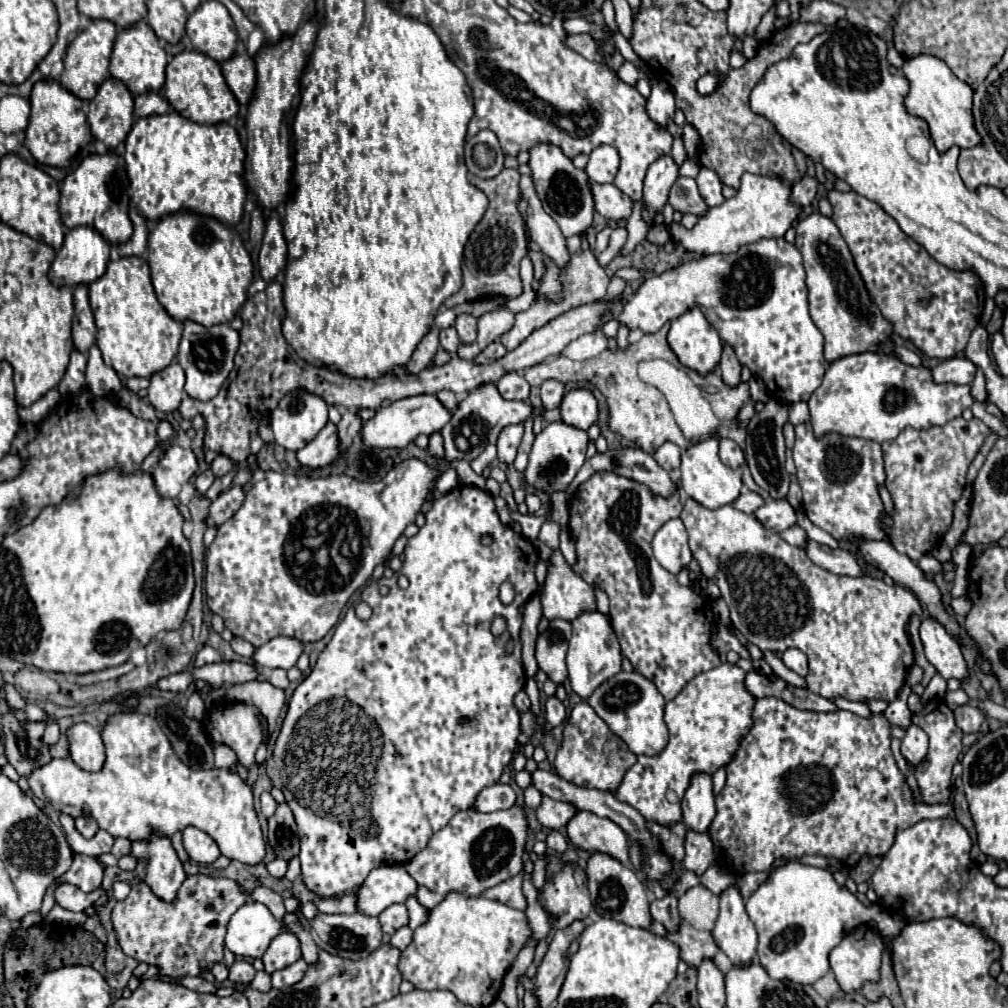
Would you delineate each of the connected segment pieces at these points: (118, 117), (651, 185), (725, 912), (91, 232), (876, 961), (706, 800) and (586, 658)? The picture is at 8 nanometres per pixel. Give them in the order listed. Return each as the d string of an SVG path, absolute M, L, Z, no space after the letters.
M108 77L96 97L88 103L88 123L92 135L106 147L114 149L126 139L134 123L134 95L114 77Z
M670 155L660 157L650 165L646 177L644 177L644 195L642 195L642 219L648 227L652 227L658 213L664 211L664 205L668 203L670 187L678 179L678 167L672 161Z
M736 885L720 893L720 915L712 929L716 945L730 957L732 965L750 965L756 955L756 929Z
M74 227L66 233L64 245L50 267L50 275L54 285L74 287L78 283L92 283L104 275L108 261L110 261L110 243L94 227Z
M870 927L848 933L830 953L830 967L846 993L858 991L866 981L878 981L884 943L882 935Z
M706 773L694 775L690 789L682 799L682 823L696 831L706 833L710 823L714 821L714 793L712 793L712 777Z
M598 611L582 613L582 617L572 621L572 639L566 655L566 665L568 665L568 679L572 691L582 699L588 699L606 679L610 679L622 669L620 667L622 653L614 637L616 633L610 627L610 619L606 615L600 615Z

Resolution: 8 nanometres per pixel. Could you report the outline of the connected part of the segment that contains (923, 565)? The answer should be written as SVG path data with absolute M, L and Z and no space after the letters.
M922 555L922 559L918 561L918 567L920 567L924 573L930 573L930 575L942 571L942 565L940 565L932 555Z

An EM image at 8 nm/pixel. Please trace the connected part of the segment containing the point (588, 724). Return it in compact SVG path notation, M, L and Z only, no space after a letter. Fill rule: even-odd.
M578 703L572 709L572 715L564 727L562 745L556 753L556 773L578 785L578 787L590 787L590 789L602 789L608 793L616 793L620 787L626 771L636 763L636 755L628 749L628 745L610 731L604 719L598 717L598 713L586 703Z

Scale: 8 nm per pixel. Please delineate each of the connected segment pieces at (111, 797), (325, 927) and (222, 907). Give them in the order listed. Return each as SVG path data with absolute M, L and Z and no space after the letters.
M122 711L112 715L102 729L102 741L106 745L106 763L98 773L88 773L74 765L74 761L70 759L52 759L50 765L36 769L28 777L34 795L44 803L52 805L58 813L70 815L74 819L84 815L96 819L98 827L108 831L112 837L126 837L130 841L150 839L152 835L172 837L176 831L194 825L218 843L224 857L242 861L246 865L264 863L266 843L258 815L254 811L252 787L244 779L240 779L238 773L230 769L190 769L178 759L170 741L158 727L156 719L138 711Z
M360 913L352 915L316 915L310 921L310 935L316 941L316 945L332 955L358 961L362 957L368 957L382 945L382 929L378 925L378 917L362 917Z
M190 875L182 883L174 905L158 901L146 883L138 883L124 901L114 905L110 917L118 943L126 955L156 965L162 975L196 977L204 967L222 961L226 923L246 901L248 895L242 893L232 879Z

